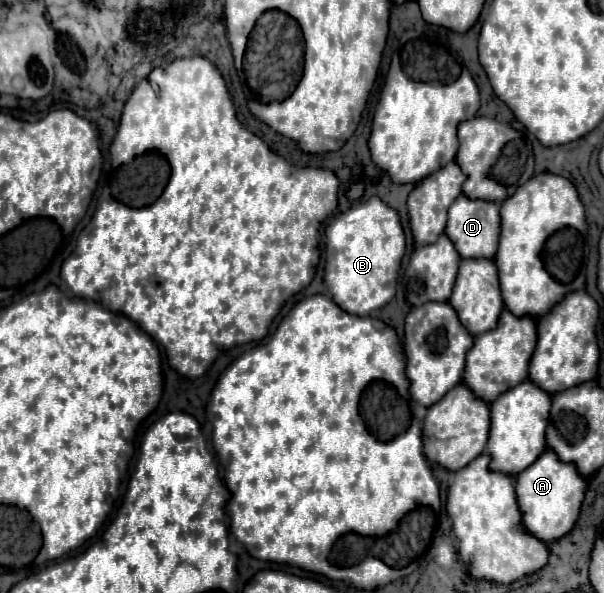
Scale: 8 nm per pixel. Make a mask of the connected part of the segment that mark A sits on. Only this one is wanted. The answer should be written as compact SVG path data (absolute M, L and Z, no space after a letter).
M545 450L537 462L517 474L517 500L523 514L525 528L543 542L553 542L565 536L579 518L581 502L585 498L587 480L571 462L561 462L553 450Z

